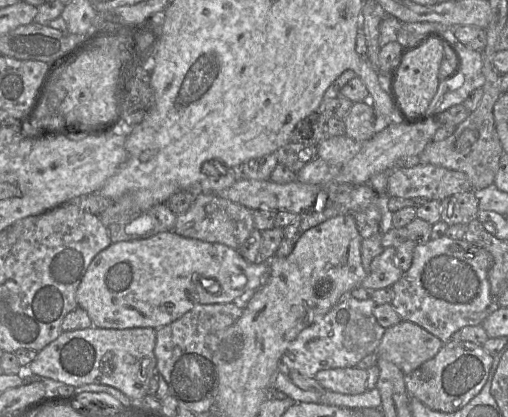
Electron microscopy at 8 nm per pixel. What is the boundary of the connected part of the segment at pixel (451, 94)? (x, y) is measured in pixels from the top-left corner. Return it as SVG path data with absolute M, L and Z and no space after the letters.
M446 29L448 41L459 56L459 69L454 79L450 79L449 88L440 99L435 114L440 114L450 107L462 104L466 97L477 88L482 88L485 77L482 73L484 54L462 44L451 29Z

